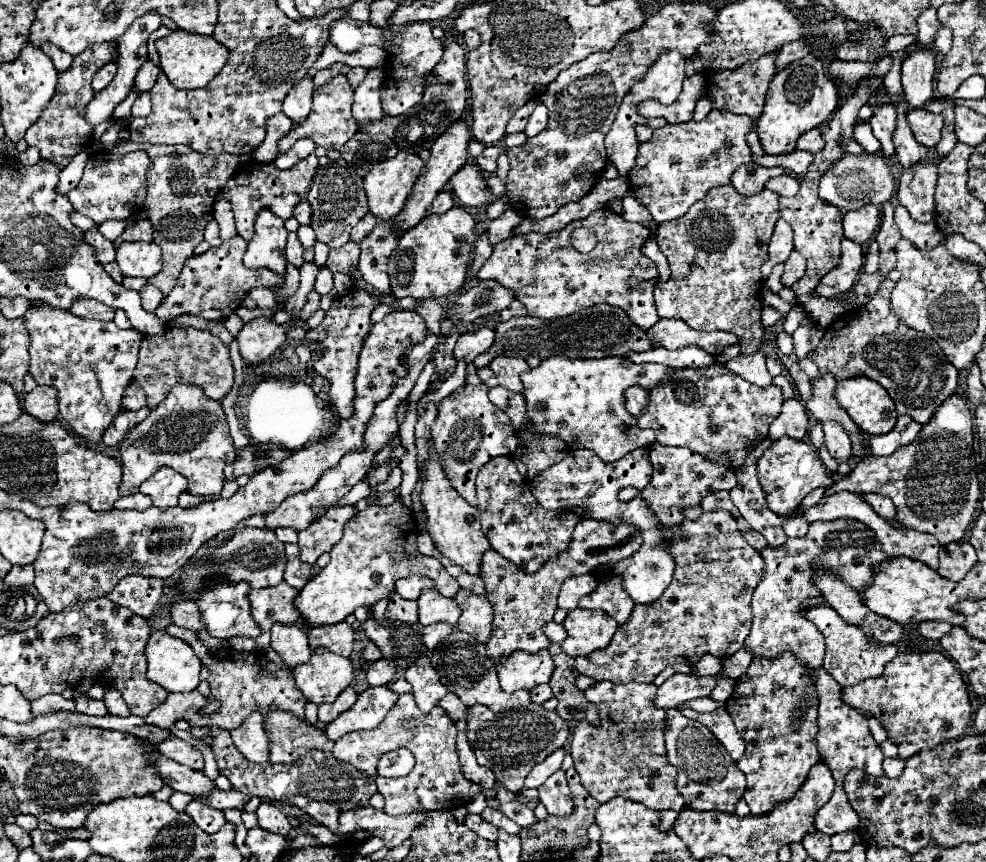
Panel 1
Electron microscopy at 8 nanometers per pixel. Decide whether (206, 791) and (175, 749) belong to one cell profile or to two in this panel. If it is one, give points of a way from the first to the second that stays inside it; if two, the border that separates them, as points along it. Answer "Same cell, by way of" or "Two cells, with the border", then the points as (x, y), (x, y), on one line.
Two cells, with the border (160, 756), (172, 759), (172, 761), (175, 761), (177, 764), (189, 767), (190, 769), (199, 772), (203, 771)

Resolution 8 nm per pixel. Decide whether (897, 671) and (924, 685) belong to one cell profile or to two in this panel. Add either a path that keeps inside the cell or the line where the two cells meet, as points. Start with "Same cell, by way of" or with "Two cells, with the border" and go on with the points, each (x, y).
Same cell, by way of (916, 668)

